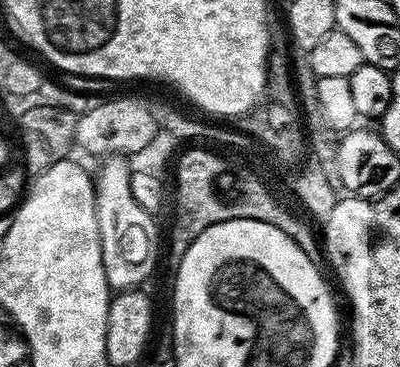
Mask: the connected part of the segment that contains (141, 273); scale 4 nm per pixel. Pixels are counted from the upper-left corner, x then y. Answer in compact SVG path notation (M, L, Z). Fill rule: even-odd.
M107 156L101 165L102 170L96 173L94 202L104 275L111 290L136 289L145 286L145 281L153 275L154 264L158 261L158 225L154 222L157 220L155 214L144 211L144 207L132 199L131 168L125 156Z

